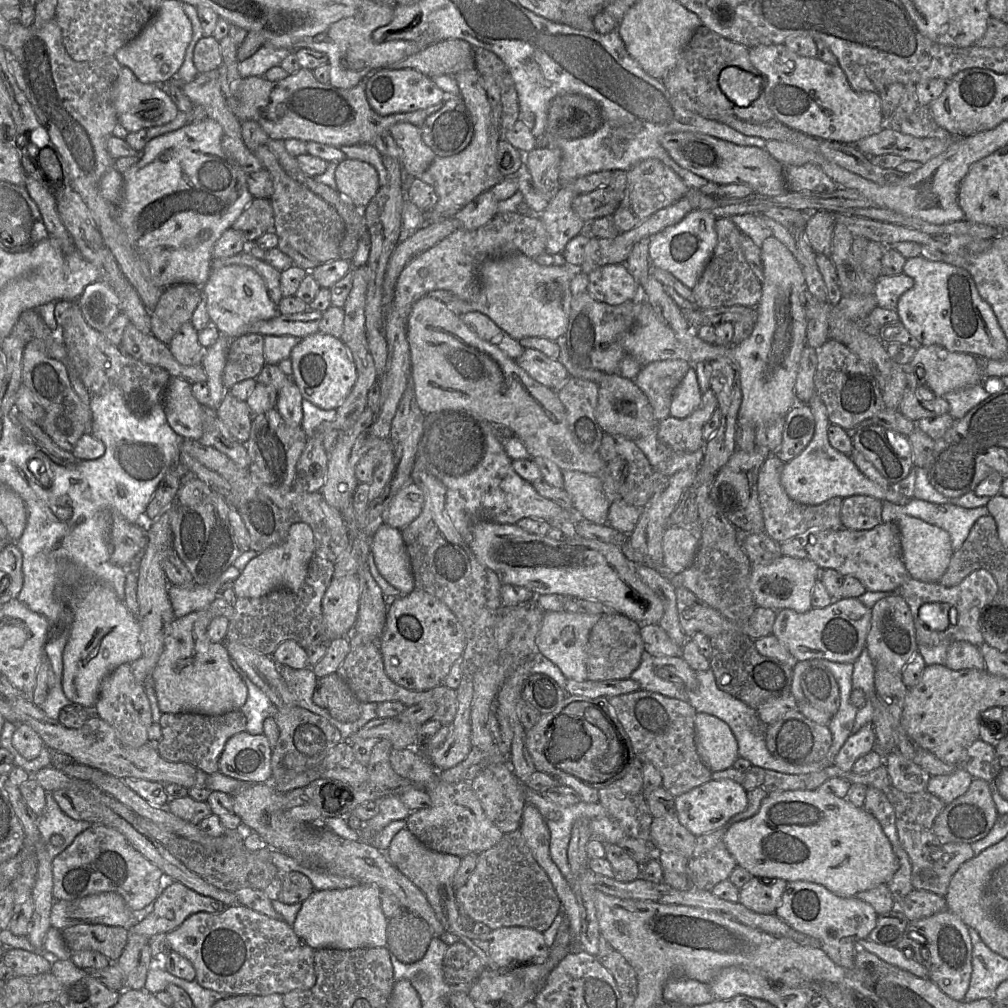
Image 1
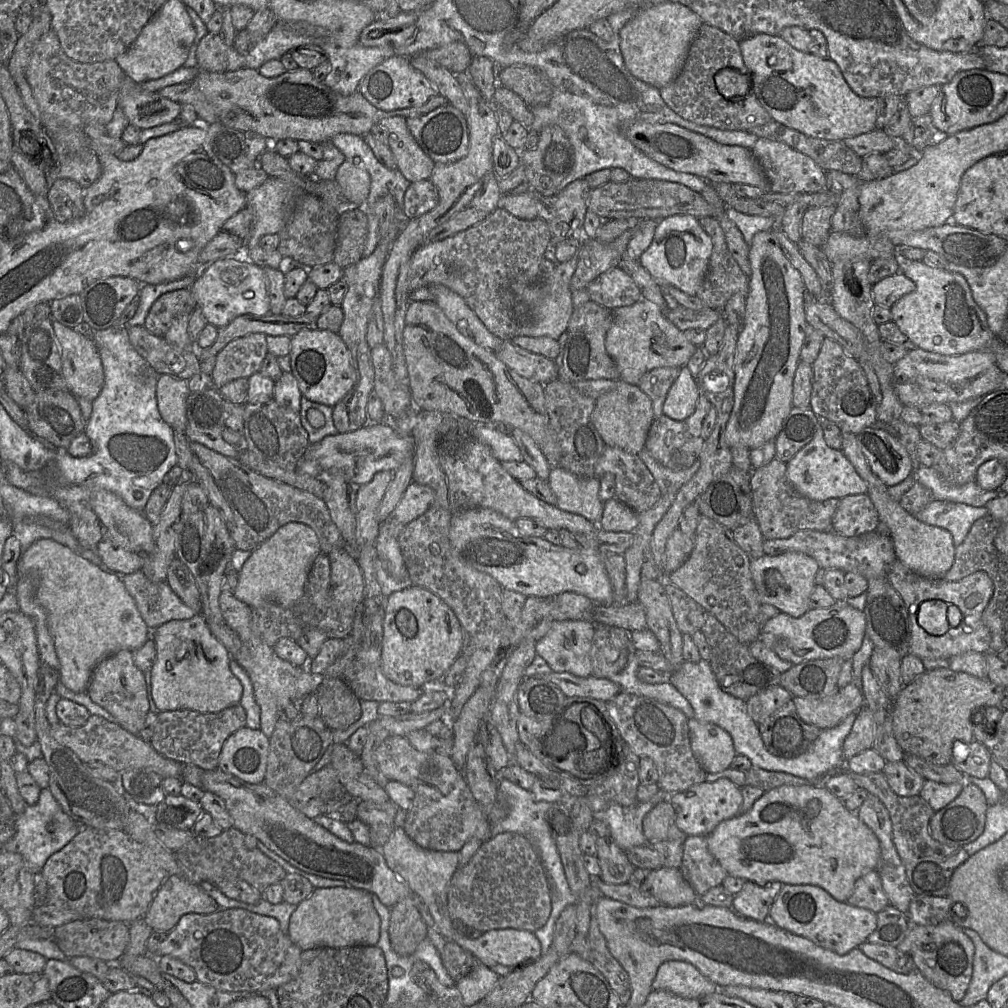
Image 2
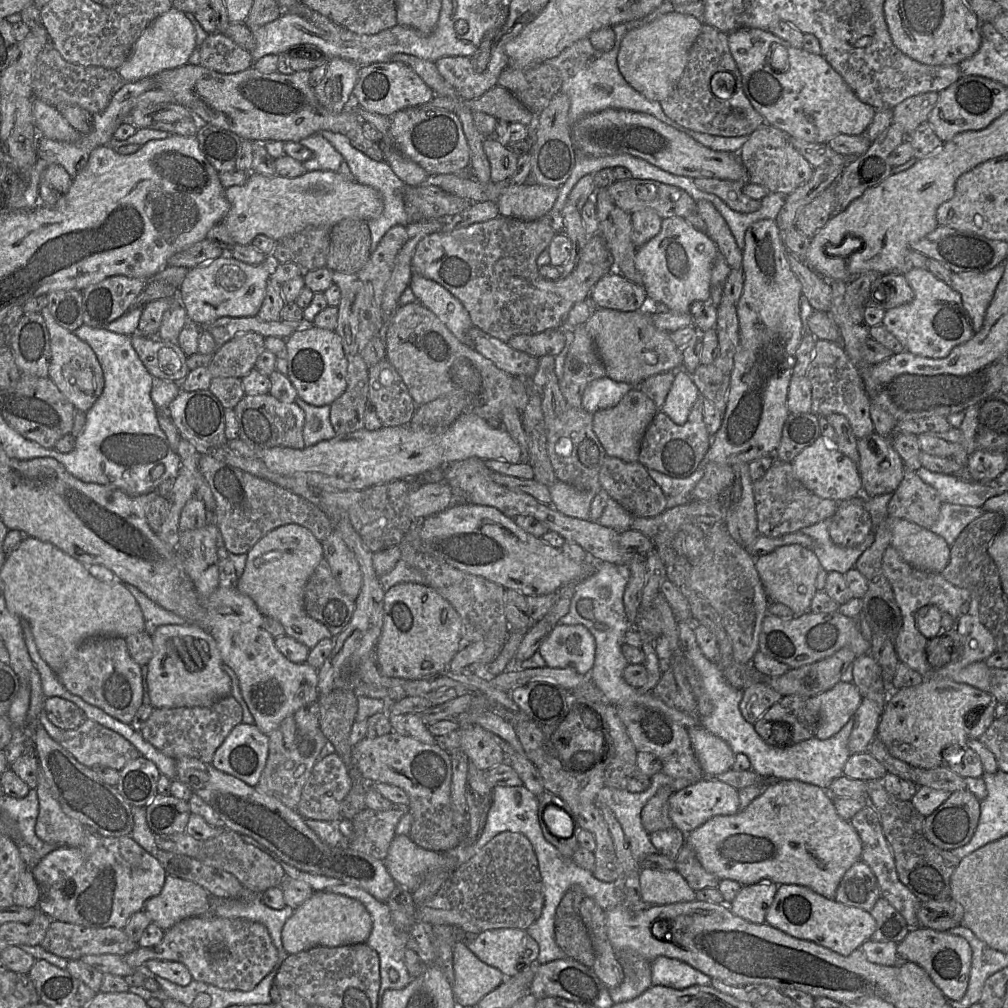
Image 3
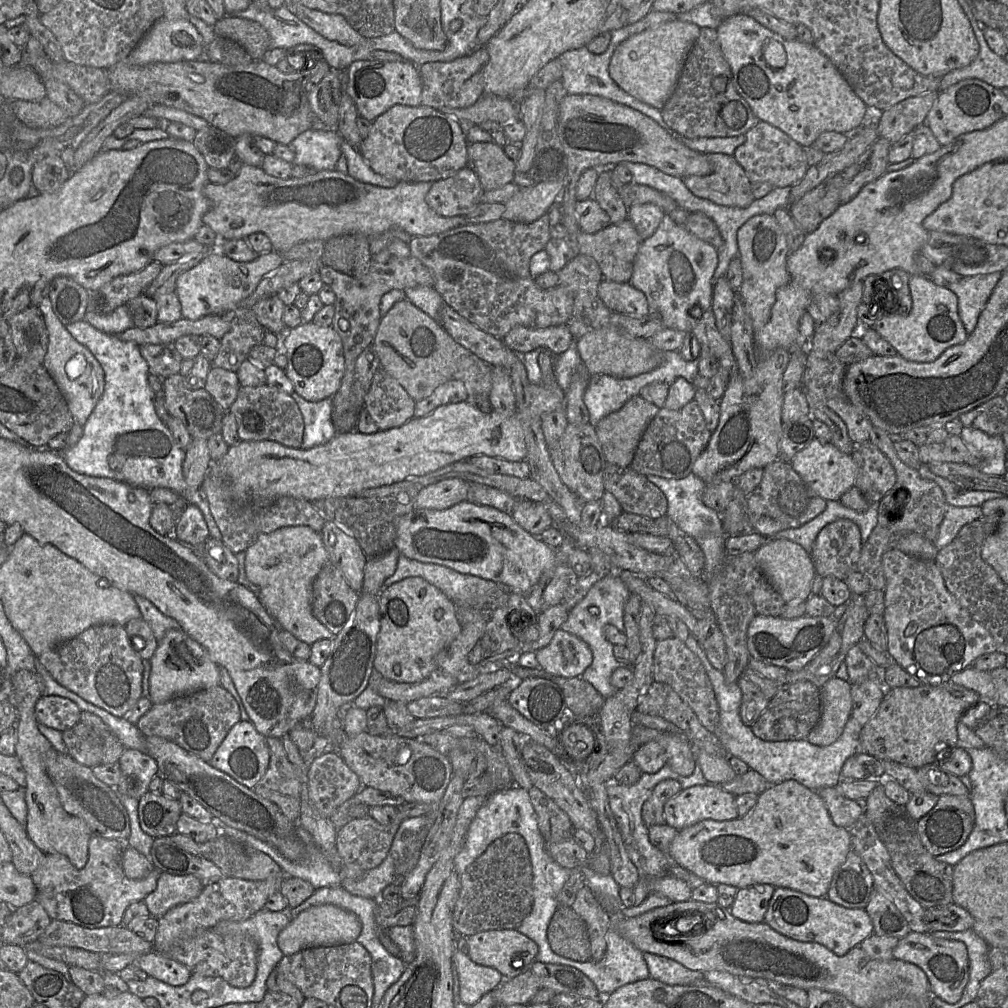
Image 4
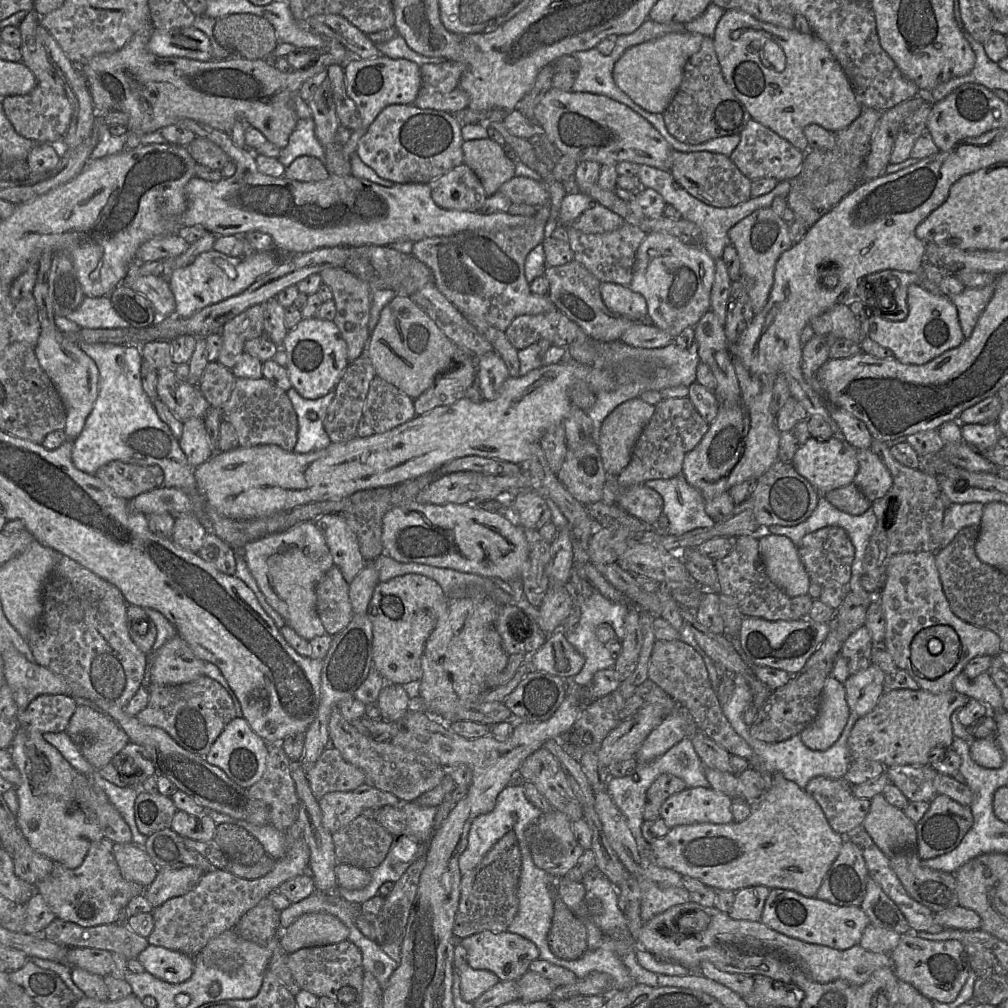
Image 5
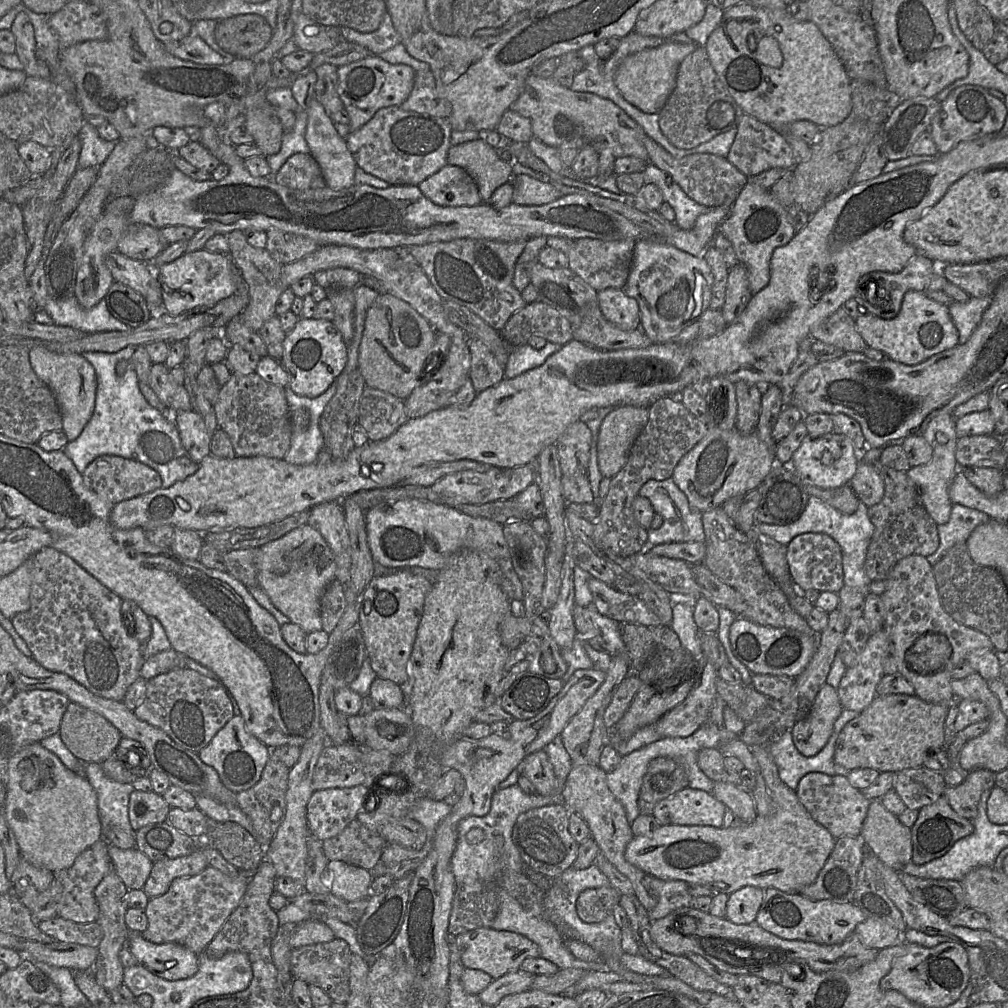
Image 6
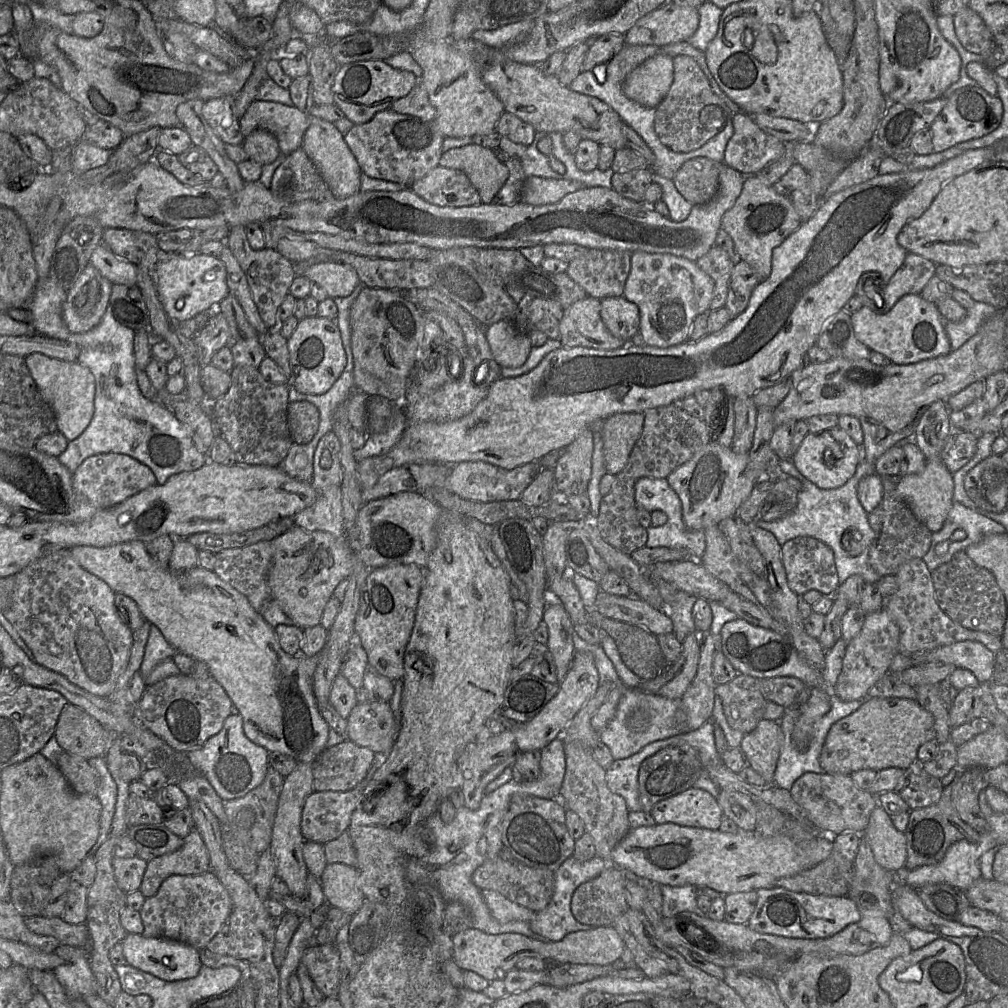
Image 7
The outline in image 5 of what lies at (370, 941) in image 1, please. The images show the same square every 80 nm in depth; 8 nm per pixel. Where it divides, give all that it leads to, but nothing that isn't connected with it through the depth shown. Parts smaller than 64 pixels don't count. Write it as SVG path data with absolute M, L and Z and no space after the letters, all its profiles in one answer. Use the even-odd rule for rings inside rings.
M316 912L304 914L280 933L280 945L288 953L301 948L348 940L349 928L336 916Z

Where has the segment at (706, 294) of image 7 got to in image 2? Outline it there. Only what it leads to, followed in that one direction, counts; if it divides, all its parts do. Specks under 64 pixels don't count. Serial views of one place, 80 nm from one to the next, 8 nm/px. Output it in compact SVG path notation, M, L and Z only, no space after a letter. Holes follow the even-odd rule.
M675 215L657 223L652 243L641 255L639 263L656 280L661 288L673 286L684 293L696 296L705 278L713 250L711 237L691 215Z

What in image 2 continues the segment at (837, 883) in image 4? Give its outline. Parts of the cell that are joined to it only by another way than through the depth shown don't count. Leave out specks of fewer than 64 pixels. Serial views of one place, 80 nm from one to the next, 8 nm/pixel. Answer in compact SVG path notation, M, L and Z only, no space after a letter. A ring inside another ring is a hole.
M876 870L865 873L855 882L847 903L875 913L882 911L890 904Z

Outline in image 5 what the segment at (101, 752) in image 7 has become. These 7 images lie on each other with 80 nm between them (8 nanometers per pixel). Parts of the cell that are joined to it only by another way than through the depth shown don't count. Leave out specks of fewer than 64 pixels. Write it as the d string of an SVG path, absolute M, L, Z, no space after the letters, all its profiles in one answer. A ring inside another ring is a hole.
M77 705L65 732L80 746L86 761L97 770L112 762L130 742L114 720L84 705Z

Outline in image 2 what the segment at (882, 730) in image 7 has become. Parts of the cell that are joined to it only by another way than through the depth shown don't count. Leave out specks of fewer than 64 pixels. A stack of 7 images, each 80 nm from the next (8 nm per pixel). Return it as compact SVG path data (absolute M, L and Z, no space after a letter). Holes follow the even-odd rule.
M949 668L925 671L909 685L903 686L893 701L892 726L895 739L905 754L913 754L936 765L953 762L953 745L955 741L969 744L974 741L973 723L977 723L977 714L983 707L1000 706L1007 694L1007 689L992 683L987 678L955 672Z

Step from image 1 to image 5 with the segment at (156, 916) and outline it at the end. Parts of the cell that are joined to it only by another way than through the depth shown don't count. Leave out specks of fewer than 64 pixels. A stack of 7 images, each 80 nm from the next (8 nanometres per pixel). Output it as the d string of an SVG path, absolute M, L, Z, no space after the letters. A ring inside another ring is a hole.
M194 866L181 869L158 868L156 878L145 890L145 897L156 908L171 898L188 893L204 874L205 872Z

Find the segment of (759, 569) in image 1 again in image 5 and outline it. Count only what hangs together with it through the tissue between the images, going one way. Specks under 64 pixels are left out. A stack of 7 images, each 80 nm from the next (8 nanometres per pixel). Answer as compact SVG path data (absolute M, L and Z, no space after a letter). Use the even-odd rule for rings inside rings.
M784 536L760 538L759 554L770 580L789 598L806 595L810 578L800 559L798 548Z

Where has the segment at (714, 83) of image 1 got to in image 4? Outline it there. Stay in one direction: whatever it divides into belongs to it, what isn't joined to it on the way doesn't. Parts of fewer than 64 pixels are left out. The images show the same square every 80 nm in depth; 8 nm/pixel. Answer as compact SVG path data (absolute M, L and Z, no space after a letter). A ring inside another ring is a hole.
M708 27L700 29L700 35L686 58L674 92L661 112L671 129L690 139L744 135L761 121L736 91L730 66L721 51L717 30ZM717 76L727 78L724 92L717 92L712 87L712 80Z

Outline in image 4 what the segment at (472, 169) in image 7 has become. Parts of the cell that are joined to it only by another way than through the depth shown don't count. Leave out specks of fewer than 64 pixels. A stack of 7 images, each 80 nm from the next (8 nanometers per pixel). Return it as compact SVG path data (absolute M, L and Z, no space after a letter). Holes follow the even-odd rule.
M495 142L468 143L468 166L478 176L484 191L497 189L505 184L514 182L516 161L510 159L504 152L503 147Z

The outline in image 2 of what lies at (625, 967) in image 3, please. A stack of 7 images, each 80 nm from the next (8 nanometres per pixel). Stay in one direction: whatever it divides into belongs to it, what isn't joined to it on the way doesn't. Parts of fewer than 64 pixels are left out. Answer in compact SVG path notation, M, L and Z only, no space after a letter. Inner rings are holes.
M675 960L659 966L652 987L688 999L718 991L718 986L692 964Z

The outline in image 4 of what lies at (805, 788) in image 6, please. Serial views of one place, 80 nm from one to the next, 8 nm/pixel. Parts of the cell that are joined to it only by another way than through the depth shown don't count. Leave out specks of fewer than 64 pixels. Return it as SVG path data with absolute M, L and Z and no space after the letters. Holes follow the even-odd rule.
M835 787L822 788L817 792L836 826L849 828L866 811L867 800L864 798L848 799Z

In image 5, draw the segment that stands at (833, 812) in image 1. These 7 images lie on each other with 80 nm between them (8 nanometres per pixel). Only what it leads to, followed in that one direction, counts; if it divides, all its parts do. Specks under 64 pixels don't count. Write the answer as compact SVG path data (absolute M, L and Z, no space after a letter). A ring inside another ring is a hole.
M781 773L772 774L770 789L756 802L750 803L751 814L739 823L696 823L670 828L663 838L650 843L653 862L682 876L698 879L715 890L736 892L750 886L765 886L815 897L846 838L831 828L816 800L795 782L785 779Z

